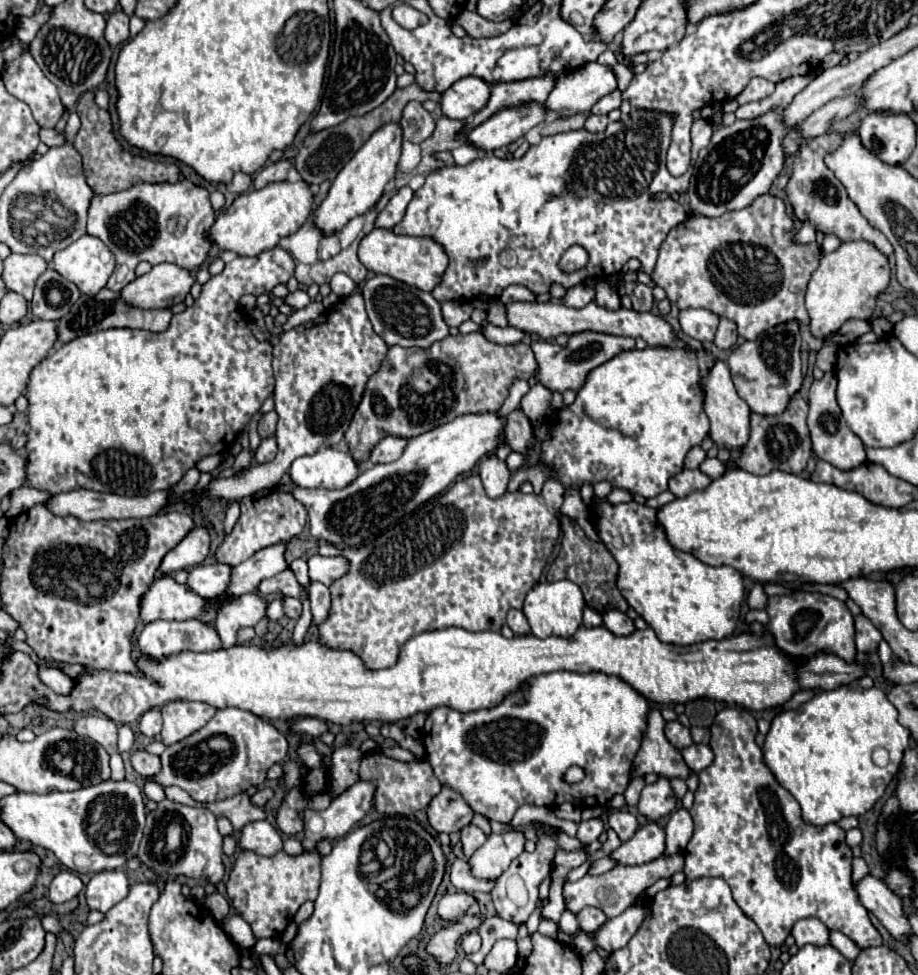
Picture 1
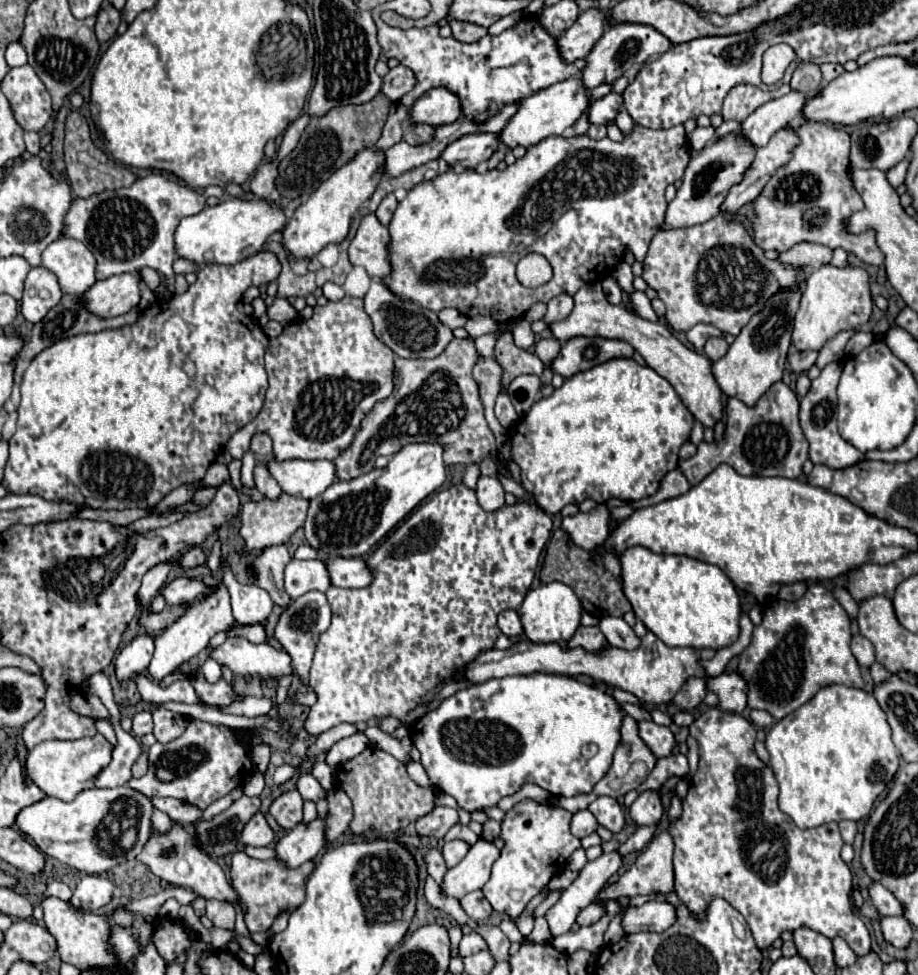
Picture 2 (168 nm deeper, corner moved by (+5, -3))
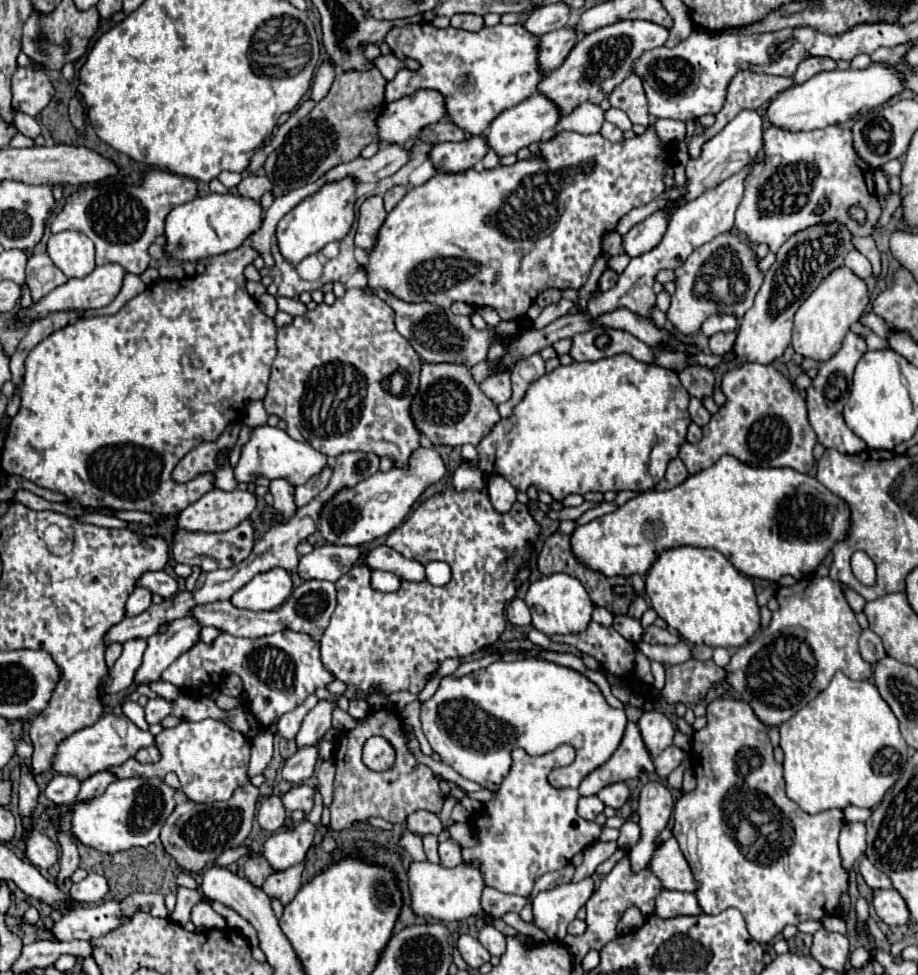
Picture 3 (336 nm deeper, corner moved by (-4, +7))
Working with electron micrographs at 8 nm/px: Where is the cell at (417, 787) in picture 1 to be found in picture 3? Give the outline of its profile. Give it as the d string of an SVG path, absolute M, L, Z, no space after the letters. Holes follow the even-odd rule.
M382 707L378 711L370 711L364 719L350 731L342 731L336 737L334 747L334 763L336 763L336 777L334 777L334 801L330 805L334 831L348 829L352 823L366 821L368 817L382 817L390 823L402 823L410 813L424 809L430 813L440 813L444 797L438 787L438 779L430 767L422 765L414 753L406 747L406 735L402 733L402 719L394 707ZM372 735L384 735L396 749L396 763L392 769L376 773L370 771L362 763L362 745Z

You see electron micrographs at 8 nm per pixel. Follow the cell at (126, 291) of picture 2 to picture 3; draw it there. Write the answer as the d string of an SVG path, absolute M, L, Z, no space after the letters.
M102 265L102 267L96 267L90 275L82 277L82 279L68 279L66 285L60 285L58 289L50 291L46 297L42 297L42 301L36 301L36 303L32 303L26 309L20 307L16 311L16 315L14 315L14 319L18 323L30 323L30 321L42 319L42 317L46 317L48 313L54 313L54 311L86 311L86 309L106 307L108 303L114 301L114 297L122 289L124 273L126 271L120 265Z

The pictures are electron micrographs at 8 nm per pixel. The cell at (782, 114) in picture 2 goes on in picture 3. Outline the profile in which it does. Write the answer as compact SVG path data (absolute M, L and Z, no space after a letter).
M742 111L738 113L718 135L708 139L702 145L700 157L690 159L686 163L686 193L680 197L684 203L694 201L708 189L714 189L740 169L744 169L762 149L762 115L758 111Z

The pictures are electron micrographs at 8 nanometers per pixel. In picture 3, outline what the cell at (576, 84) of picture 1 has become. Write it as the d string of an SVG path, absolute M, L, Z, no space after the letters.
M534 93L526 101L506 109L506 113L500 113L490 123L490 131L486 133L486 143L488 143L488 147L492 151L496 151L498 157L504 157L504 155L510 155L510 153L518 153L522 147L528 147L530 143L542 141L542 137L548 135L558 121L560 121L558 107L550 99L546 99L542 93Z

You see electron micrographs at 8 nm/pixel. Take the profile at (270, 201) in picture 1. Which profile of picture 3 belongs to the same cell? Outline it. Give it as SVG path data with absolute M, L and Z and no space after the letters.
M210 193L206 197L196 197L186 205L174 207L164 225L164 253L172 261L202 261L214 255L222 255L238 249L250 233L254 233L262 223L262 207L258 201L240 195L218 195Z

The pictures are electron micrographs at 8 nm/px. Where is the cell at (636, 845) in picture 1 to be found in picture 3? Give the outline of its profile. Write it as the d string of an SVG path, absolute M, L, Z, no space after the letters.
M590 877L578 881L578 883L568 883L568 885L558 885L556 889L538 893L532 899L532 913L534 913L534 925L554 941L562 941L566 937L566 927L570 921L576 919L576 913L590 895L594 893L594 883Z

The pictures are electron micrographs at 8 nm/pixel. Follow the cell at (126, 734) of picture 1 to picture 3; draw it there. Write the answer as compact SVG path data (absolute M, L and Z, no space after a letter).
M126 701L126 703L122 705L122 711L124 711L124 715L126 715L136 727L140 727L140 729L146 729L146 727L148 727L148 723L146 723L146 719L144 719L144 709L142 709L138 703Z

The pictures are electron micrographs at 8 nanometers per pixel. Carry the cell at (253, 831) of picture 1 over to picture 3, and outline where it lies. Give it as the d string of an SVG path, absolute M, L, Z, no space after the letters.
M270 795L258 811L260 827L272 833L272 831L278 831L284 825L284 819L286 819L286 809L282 805L282 799L276 797L276 795Z

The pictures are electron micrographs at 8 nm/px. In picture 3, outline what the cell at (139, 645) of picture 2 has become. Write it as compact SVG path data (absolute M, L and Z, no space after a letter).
M132 639L124 643L122 655L116 659L116 663L108 669L108 681L102 683L98 689L104 691L106 695L120 693L132 685L134 673L142 663L142 655L146 649L144 639Z

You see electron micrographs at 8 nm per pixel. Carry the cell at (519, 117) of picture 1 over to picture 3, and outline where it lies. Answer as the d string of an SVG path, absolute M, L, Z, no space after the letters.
M470 137L460 143L438 143L430 149L428 159L438 171L444 173L462 173L472 169L488 151L484 137Z

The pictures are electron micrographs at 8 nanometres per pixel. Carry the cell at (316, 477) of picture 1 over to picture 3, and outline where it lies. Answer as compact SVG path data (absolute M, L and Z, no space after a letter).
M270 425L252 427L250 439L240 449L240 461L234 467L234 479L238 483L248 483L250 477L266 477L266 479L286 479L290 485L298 487L306 483L312 475L320 473L328 465L328 457L316 451L310 443L294 441L286 431Z

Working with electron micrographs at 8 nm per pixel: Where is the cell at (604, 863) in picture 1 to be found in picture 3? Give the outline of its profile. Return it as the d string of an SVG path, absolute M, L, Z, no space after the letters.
M566 865L562 871L558 869L558 871L552 871L552 873L542 875L538 881L534 881L532 897L538 895L540 891L548 891L548 889L558 887L560 883L570 883L570 881L572 881L572 875L574 875L574 867L572 867L572 865Z

